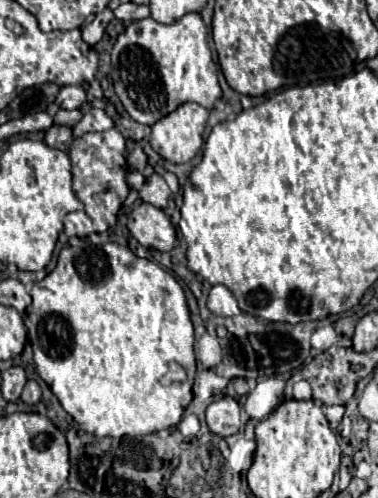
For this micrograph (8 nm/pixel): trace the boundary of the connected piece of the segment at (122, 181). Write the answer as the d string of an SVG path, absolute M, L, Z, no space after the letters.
M116 128L104 132L86 132L76 138L70 148L72 160L72 182L84 208L64 216L66 236L88 236L92 232L106 232L116 224L116 214L126 200L130 188L126 184L126 158L124 158L124 138Z

